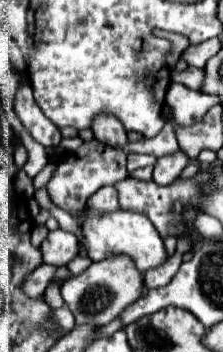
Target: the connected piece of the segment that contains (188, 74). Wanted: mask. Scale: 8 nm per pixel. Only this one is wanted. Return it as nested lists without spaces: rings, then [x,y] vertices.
[[[185,68],[183,72],[177,72],[177,70],[171,70],[171,82],[179,82],[191,90],[199,90],[201,82],[203,82],[203,70],[199,68]]]

